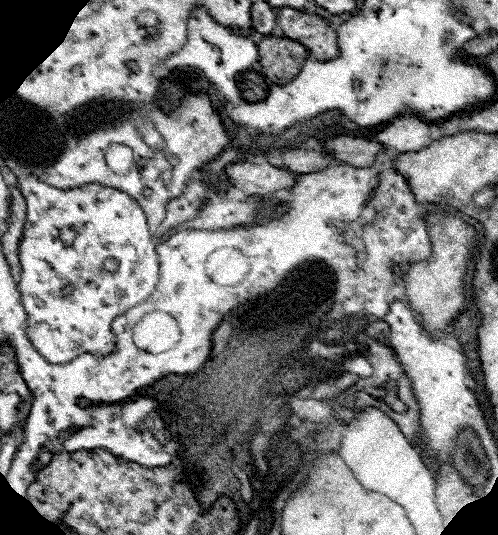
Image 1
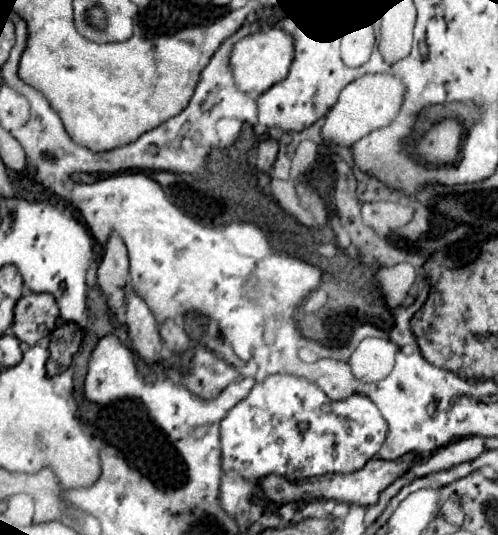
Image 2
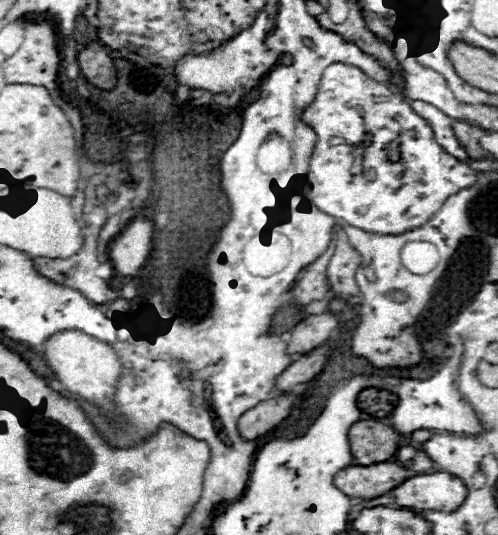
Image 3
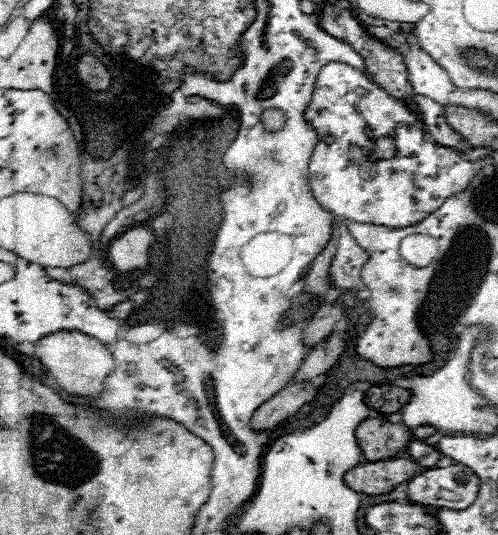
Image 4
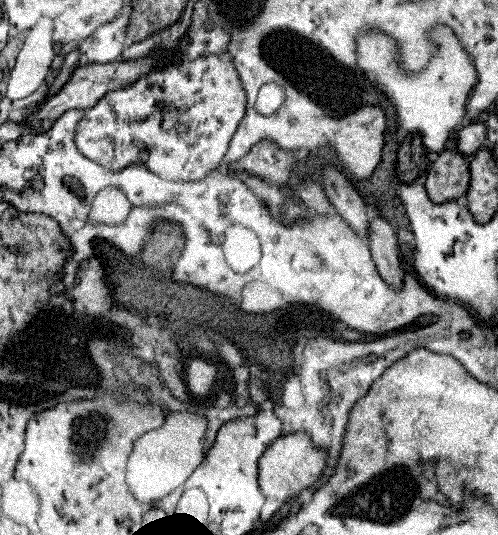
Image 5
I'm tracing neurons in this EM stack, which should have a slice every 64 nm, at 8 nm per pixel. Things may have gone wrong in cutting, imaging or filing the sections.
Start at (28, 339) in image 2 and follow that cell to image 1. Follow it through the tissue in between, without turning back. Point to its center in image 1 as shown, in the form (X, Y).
(282, 58)

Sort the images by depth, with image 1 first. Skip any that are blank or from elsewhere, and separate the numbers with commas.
1, 3, 4, 5, 2

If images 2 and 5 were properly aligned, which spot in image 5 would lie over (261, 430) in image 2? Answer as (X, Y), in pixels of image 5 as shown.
(203, 111)

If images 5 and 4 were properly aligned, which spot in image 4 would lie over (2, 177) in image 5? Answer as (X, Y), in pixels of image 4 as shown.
(277, 6)

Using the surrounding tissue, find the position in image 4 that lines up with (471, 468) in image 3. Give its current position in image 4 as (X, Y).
(477, 461)

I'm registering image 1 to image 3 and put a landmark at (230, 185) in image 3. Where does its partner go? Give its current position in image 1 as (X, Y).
(207, 341)

